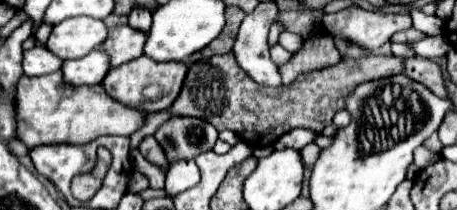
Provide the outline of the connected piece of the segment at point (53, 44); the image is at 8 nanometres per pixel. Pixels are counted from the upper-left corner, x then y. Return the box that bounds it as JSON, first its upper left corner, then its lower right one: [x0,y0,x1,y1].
[46,17,106,59]

